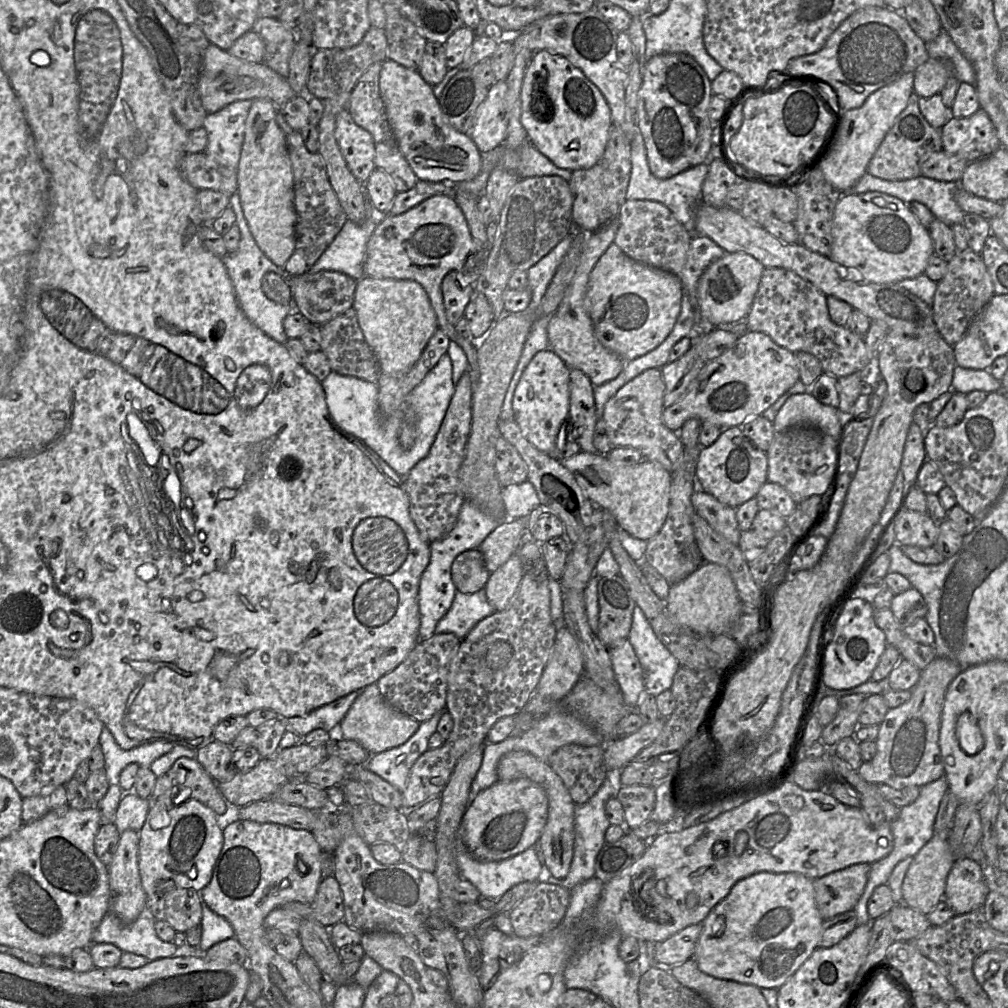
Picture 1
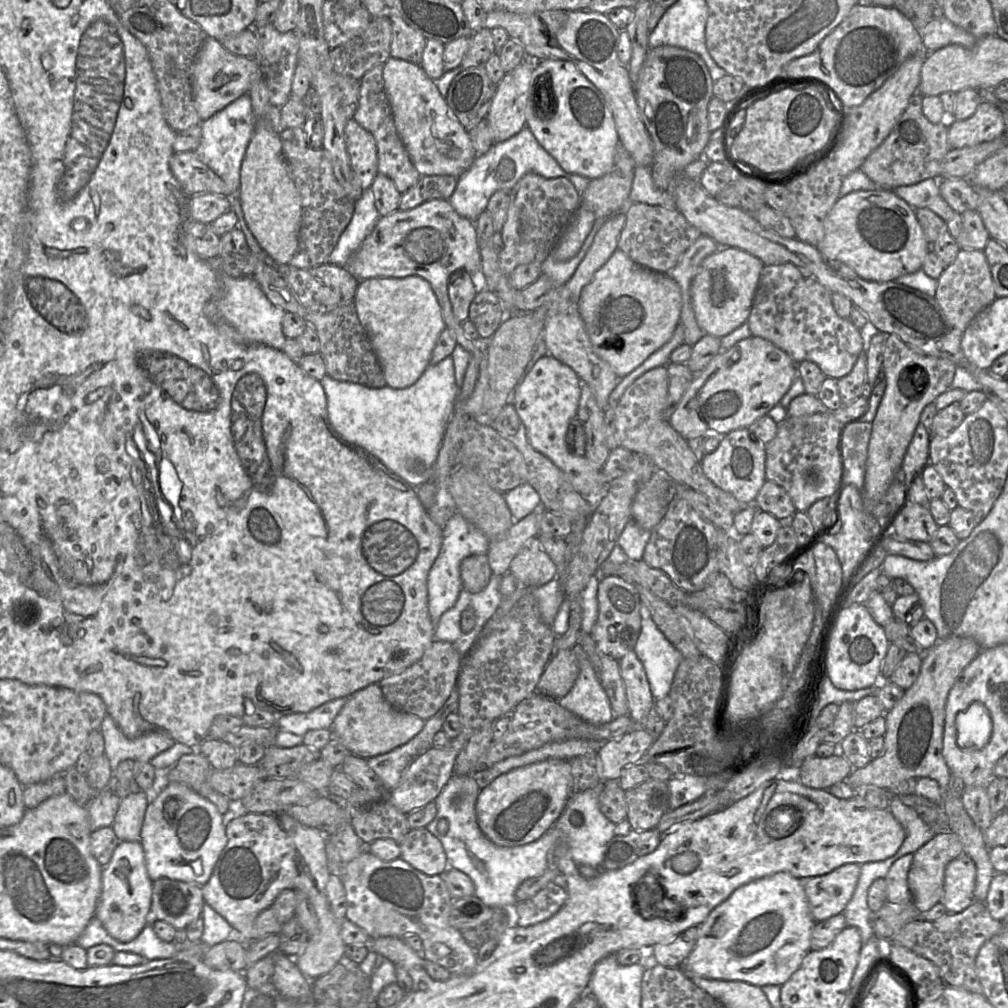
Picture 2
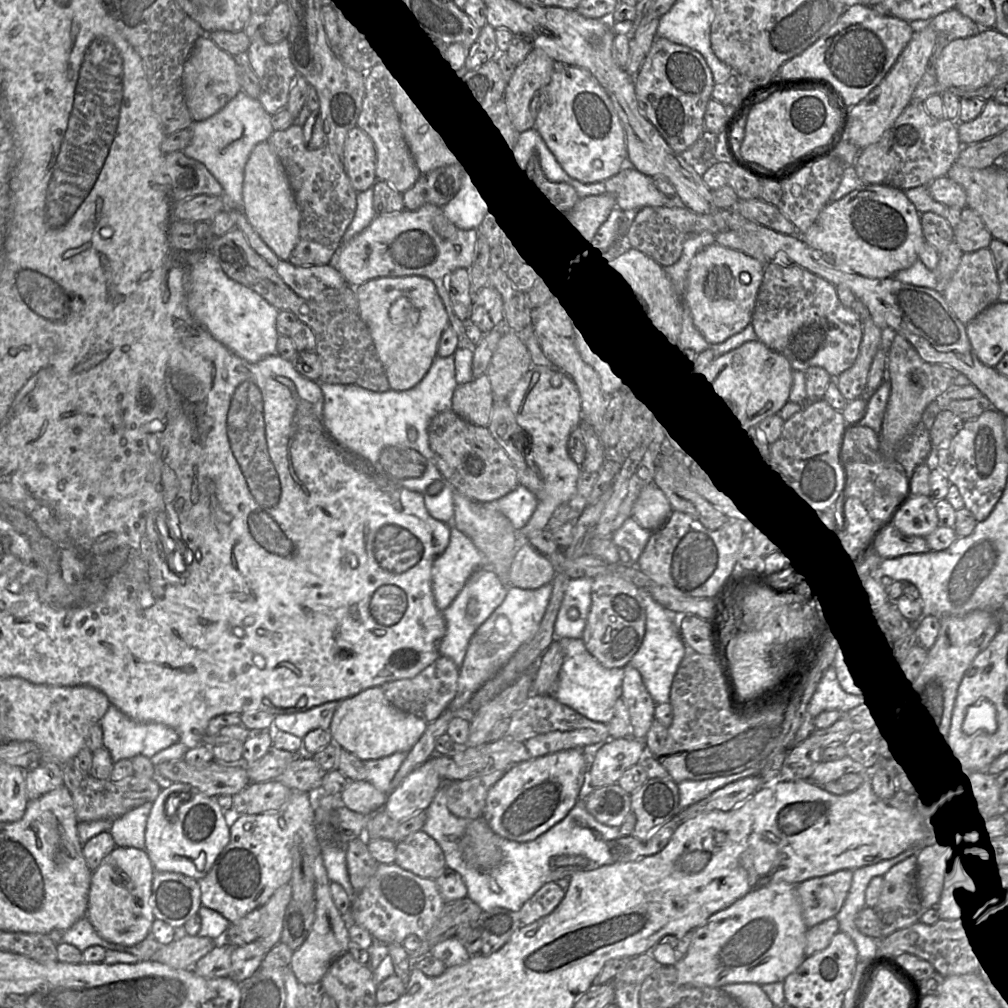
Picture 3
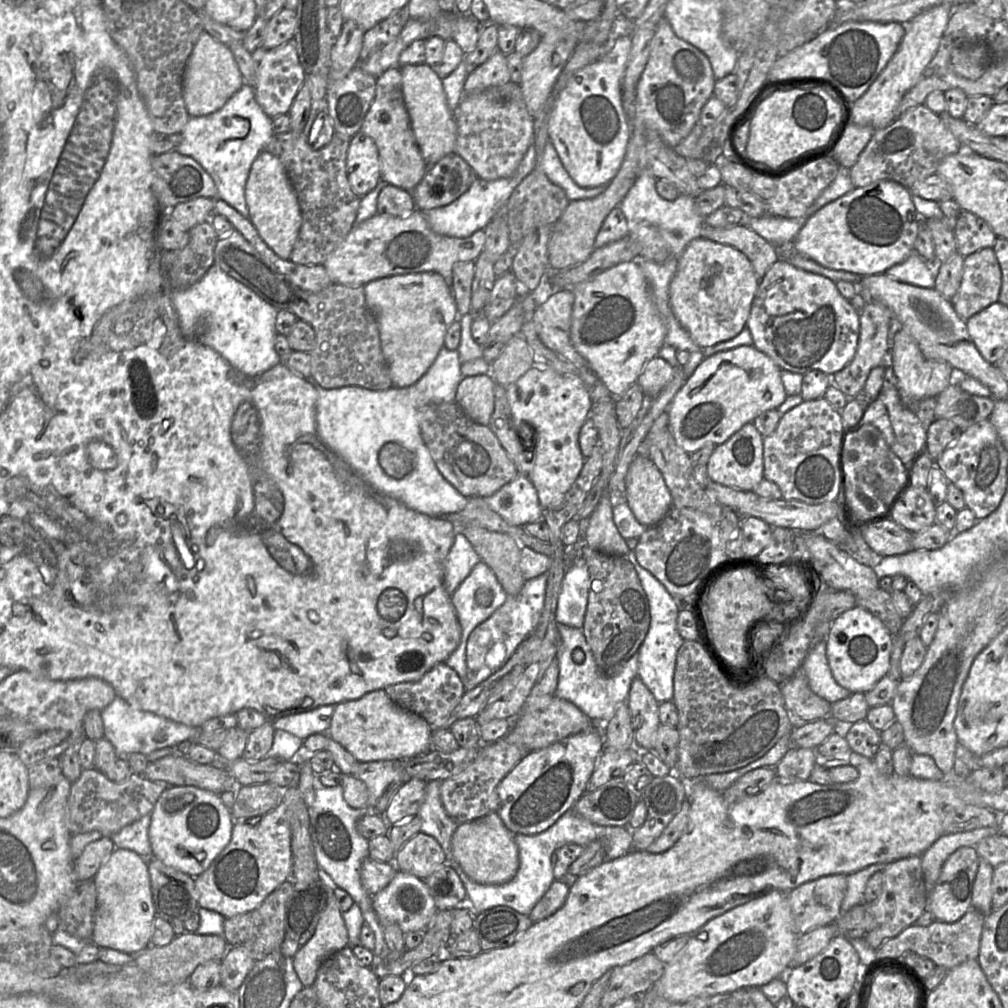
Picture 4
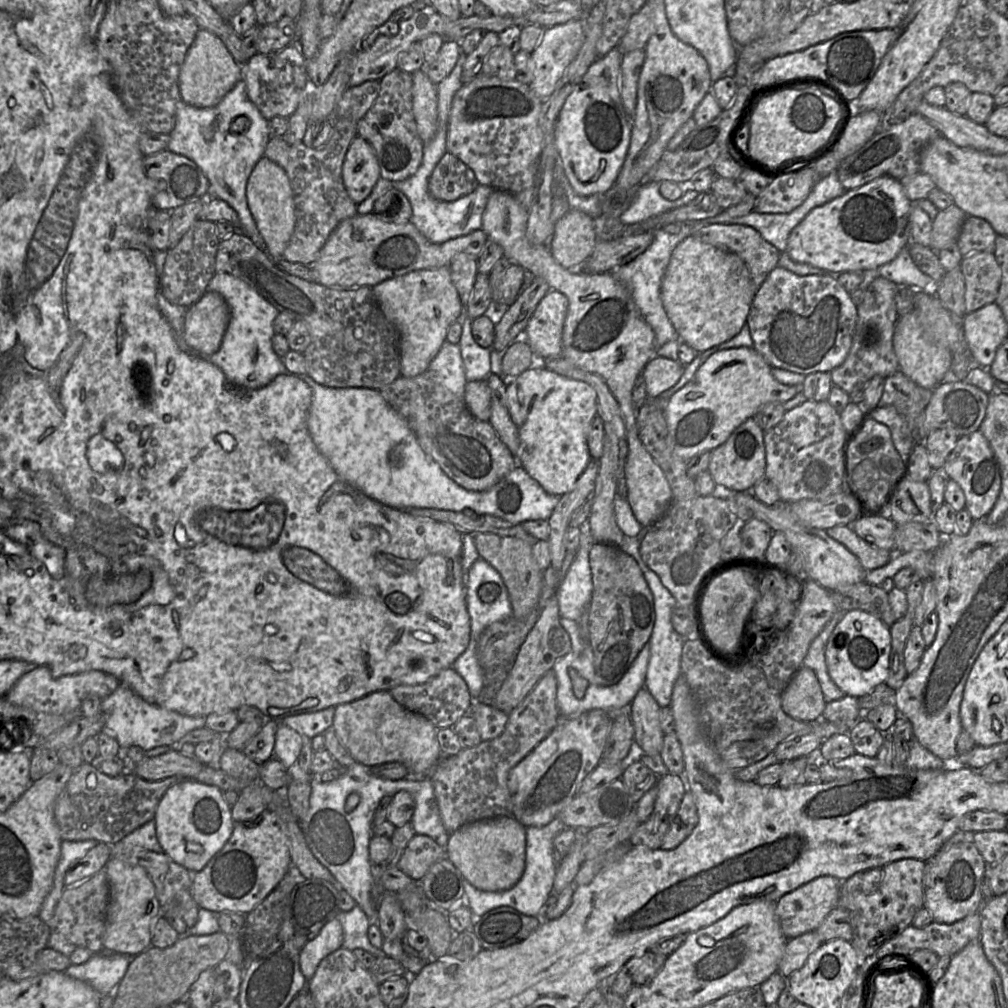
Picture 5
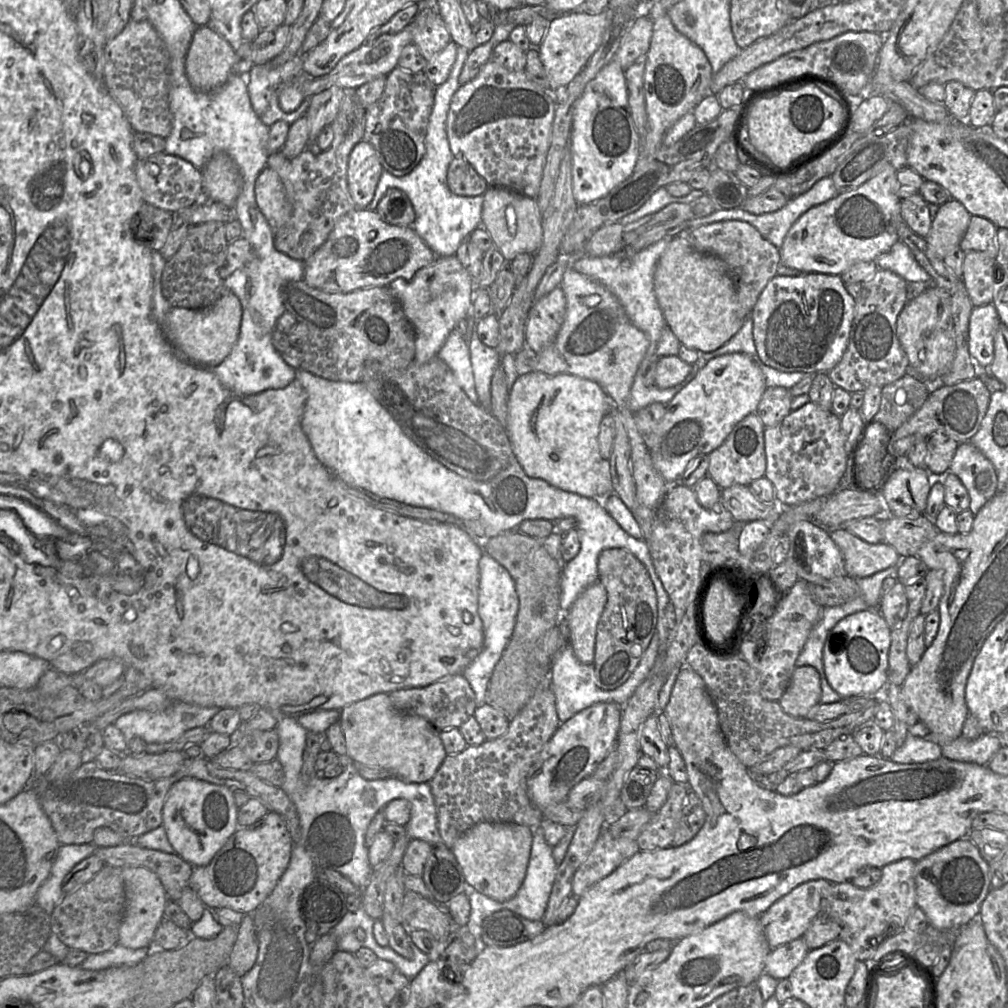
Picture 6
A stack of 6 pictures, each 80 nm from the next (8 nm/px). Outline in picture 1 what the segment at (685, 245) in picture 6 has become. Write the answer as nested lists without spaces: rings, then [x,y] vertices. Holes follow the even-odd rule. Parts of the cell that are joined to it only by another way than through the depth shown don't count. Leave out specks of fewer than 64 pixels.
[[[745,252],[725,253],[713,261],[701,275],[697,285],[702,324],[698,332],[710,332],[718,327],[730,327],[745,321],[758,291],[765,267]]]

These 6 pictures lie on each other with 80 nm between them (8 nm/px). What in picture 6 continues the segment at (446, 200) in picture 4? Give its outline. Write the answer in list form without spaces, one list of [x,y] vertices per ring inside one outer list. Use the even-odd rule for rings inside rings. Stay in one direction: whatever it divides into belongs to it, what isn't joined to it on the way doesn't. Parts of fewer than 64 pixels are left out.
[[[454,157],[447,171],[447,185],[450,191],[459,196],[483,195],[489,188],[473,166],[462,158]]]

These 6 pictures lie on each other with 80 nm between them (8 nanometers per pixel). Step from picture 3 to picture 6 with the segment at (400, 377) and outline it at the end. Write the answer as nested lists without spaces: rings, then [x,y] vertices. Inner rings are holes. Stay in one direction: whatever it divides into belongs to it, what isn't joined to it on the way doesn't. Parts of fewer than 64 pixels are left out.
[[[453,255],[438,257],[432,264],[419,269],[412,279],[398,278],[388,286],[415,331],[413,363],[423,364],[437,356],[456,323],[469,316],[476,281]]]

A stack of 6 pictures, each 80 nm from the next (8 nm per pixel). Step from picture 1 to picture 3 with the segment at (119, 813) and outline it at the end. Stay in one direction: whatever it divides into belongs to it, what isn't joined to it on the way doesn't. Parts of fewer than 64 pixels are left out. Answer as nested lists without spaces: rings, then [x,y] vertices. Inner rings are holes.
[[[145,803],[112,822],[108,831],[116,846],[145,850],[145,828],[151,807],[151,803]]]

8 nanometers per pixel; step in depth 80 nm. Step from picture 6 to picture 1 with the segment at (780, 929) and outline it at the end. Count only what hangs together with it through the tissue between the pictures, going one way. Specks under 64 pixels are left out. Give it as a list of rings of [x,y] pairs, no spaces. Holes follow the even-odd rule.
[[[854,864],[812,880],[814,898],[823,920],[853,910],[868,881],[871,864]]]

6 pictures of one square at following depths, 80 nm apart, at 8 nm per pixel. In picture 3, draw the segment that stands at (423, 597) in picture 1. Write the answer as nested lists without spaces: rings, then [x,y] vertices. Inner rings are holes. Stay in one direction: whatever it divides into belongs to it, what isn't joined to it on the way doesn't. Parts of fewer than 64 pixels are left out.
[[[453,524],[450,528],[449,544],[432,566],[432,591],[441,612],[453,602],[472,573],[488,565],[468,536]]]

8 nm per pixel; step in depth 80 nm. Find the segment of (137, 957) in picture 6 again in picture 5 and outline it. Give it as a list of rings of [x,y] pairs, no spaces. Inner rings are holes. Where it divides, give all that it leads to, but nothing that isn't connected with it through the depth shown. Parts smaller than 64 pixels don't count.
[[[97,953],[83,964],[71,964],[64,972],[90,984],[104,996],[111,994],[123,979],[132,957],[119,953]]]

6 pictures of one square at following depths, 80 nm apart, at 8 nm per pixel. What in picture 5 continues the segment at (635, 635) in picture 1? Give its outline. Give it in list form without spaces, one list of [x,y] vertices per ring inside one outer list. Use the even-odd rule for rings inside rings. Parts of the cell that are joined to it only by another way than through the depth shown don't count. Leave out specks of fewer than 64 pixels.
[[[638,563],[638,565],[653,594],[655,610],[655,623],[648,641],[650,657],[645,677],[645,687],[654,697],[660,708],[663,708],[671,704],[674,684],[681,674],[680,662],[685,638],[675,631],[671,622],[672,611],[677,606],[675,598],[662,584],[660,578],[654,571],[650,570],[649,567],[645,567],[642,563]]]

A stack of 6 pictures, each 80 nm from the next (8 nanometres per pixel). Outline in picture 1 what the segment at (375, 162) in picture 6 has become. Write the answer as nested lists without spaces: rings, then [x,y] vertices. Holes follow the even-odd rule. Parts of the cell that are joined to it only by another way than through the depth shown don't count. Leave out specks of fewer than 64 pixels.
[[[345,109],[336,117],[335,138],[349,170],[357,181],[365,184],[376,169],[372,135],[358,126]]]

